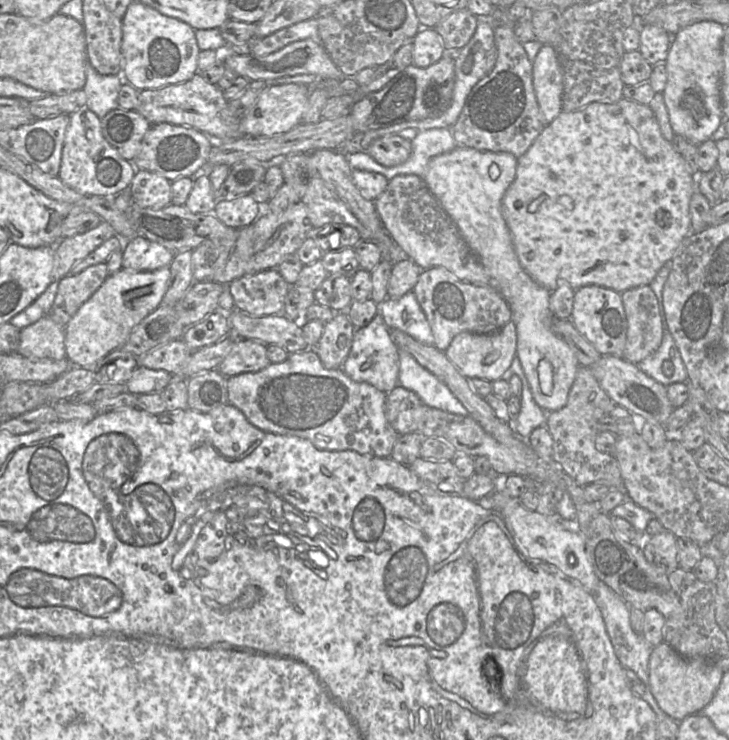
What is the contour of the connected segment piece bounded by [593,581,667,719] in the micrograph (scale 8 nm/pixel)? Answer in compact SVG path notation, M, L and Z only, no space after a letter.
M599 581L593 597L601 611L606 631L619 662L624 668L628 668L638 674L639 679L646 687L645 693L640 697L651 706L658 719L665 718L667 714L659 707L649 687L649 657L654 646L643 635L633 631L630 624L630 606L607 584Z

